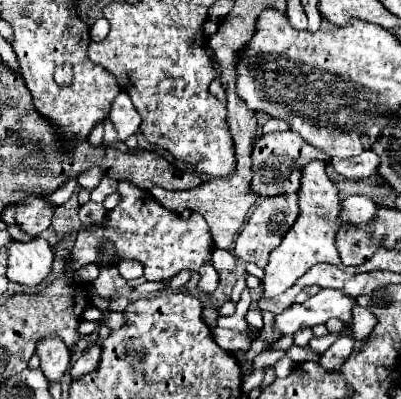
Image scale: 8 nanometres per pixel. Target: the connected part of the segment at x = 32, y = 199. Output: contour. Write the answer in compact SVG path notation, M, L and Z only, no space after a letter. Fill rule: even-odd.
M29 195L25 201L17 203L17 223L29 235L39 235L51 225L51 219L57 211L57 205L51 203L45 195Z

